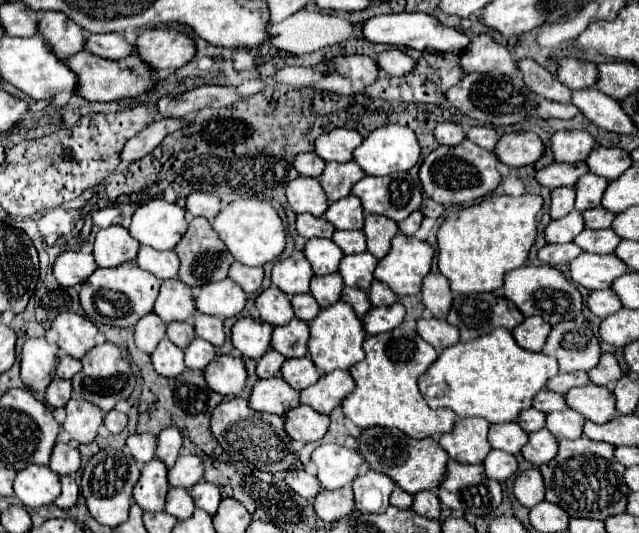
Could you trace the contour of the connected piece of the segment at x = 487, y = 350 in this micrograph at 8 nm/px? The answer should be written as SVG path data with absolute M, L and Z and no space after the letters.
M496 328L472 342L458 342L442 350L434 364L418 378L418 388L430 408L446 406L460 418L480 416L499 424L516 420L520 410L530 408L534 394L556 374L558 364L552 356L522 350L508 330Z

